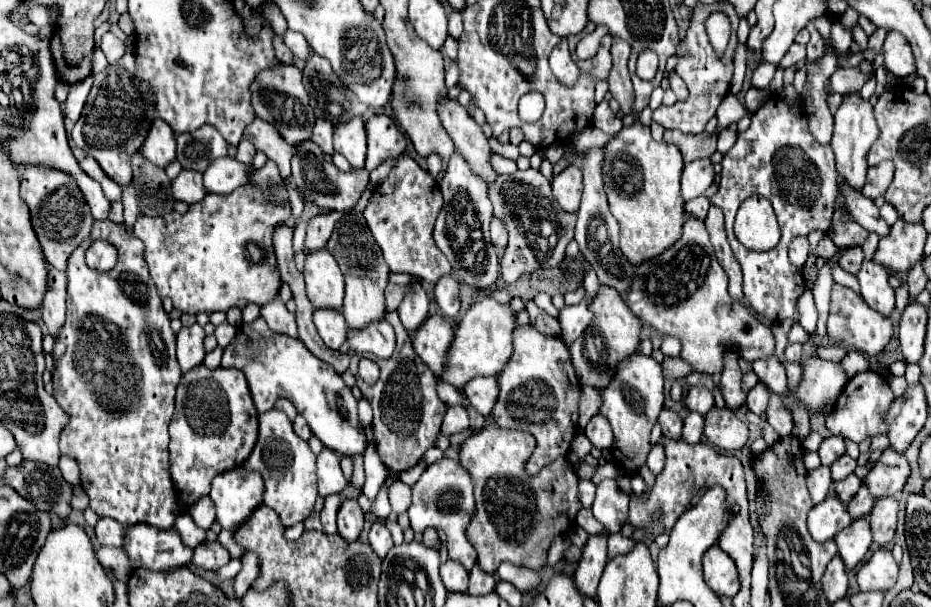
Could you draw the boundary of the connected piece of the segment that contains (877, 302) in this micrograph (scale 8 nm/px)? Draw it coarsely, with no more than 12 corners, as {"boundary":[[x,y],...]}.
{"boundary":[[880,237],[862,245],[864,263],[856,273],[862,299],[880,315],[896,307],[888,271],[872,263]]}

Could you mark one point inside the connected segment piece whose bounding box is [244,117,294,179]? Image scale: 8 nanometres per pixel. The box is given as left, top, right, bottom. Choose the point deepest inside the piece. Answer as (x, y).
(262, 135)

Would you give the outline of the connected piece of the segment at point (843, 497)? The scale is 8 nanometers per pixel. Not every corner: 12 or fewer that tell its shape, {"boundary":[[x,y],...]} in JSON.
{"boundary":[[852,473],[834,481],[834,491],[842,503],[860,489],[862,481]]}

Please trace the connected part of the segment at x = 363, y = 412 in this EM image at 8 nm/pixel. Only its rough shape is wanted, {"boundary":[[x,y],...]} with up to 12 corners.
{"boundary":[[366,399],[358,403],[360,427],[366,431],[372,423],[372,409]]}

